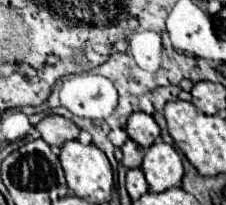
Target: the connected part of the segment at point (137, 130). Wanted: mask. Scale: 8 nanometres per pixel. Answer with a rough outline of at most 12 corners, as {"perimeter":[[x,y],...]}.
{"perimeter":[[137,111],[127,121],[129,137],[151,147],[161,135],[155,119]]}

